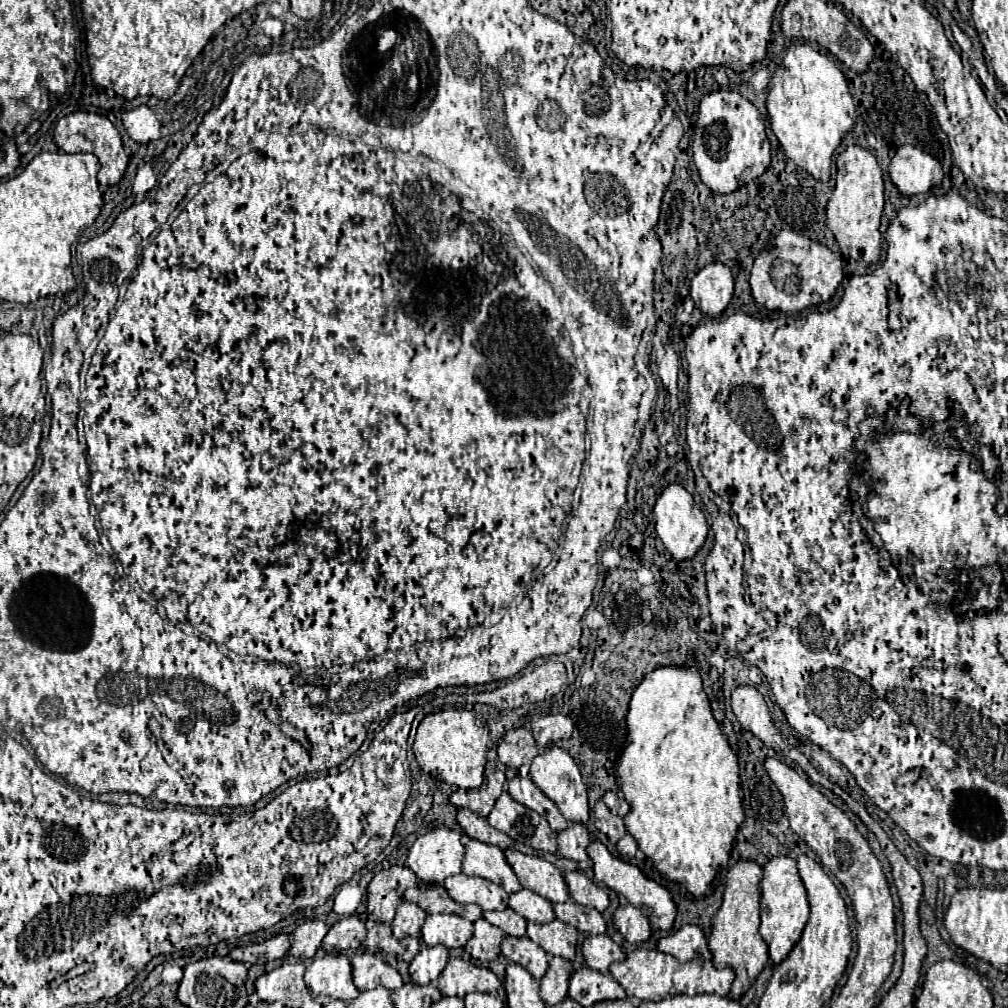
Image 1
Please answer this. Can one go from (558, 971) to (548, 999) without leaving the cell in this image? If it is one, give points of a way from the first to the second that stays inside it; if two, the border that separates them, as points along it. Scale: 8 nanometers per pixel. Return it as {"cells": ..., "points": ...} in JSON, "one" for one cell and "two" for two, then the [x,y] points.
{"cells":"one","points":[[558,990]]}

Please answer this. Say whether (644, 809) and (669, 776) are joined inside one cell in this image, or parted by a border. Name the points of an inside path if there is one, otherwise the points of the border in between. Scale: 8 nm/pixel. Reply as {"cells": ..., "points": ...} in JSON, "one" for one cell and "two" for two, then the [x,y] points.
{"cells":"one","points":[[649,789]]}

